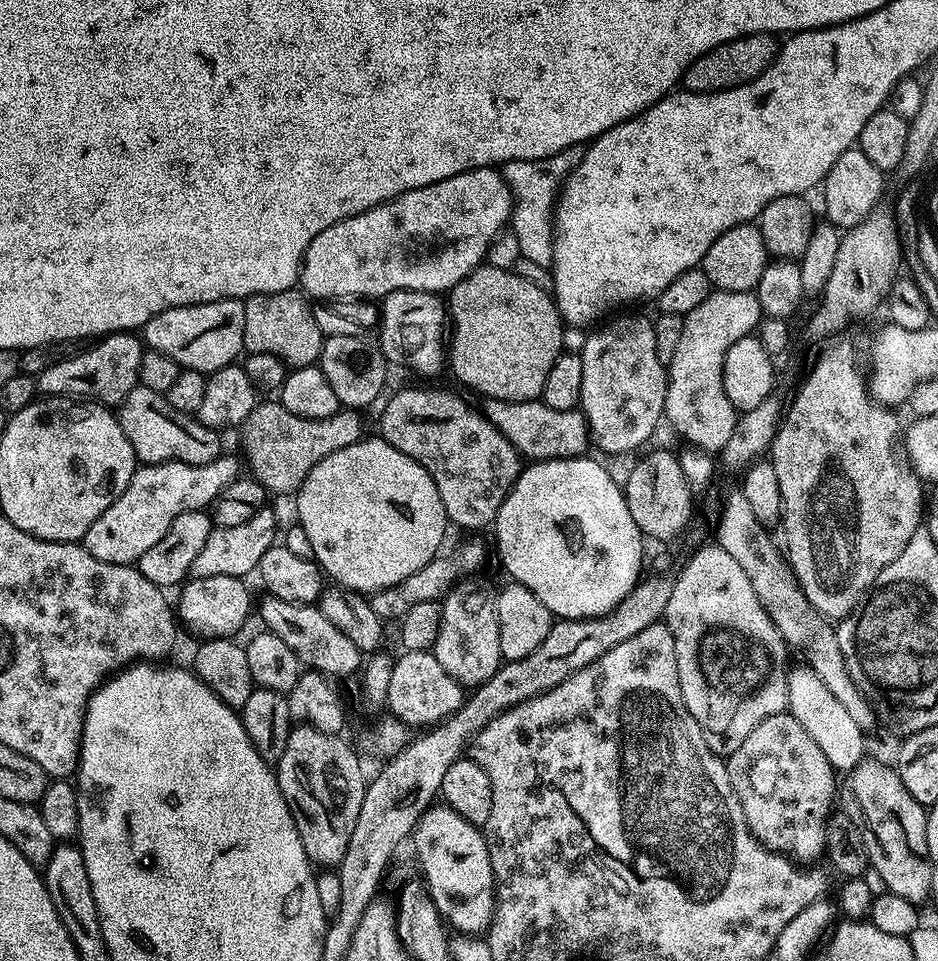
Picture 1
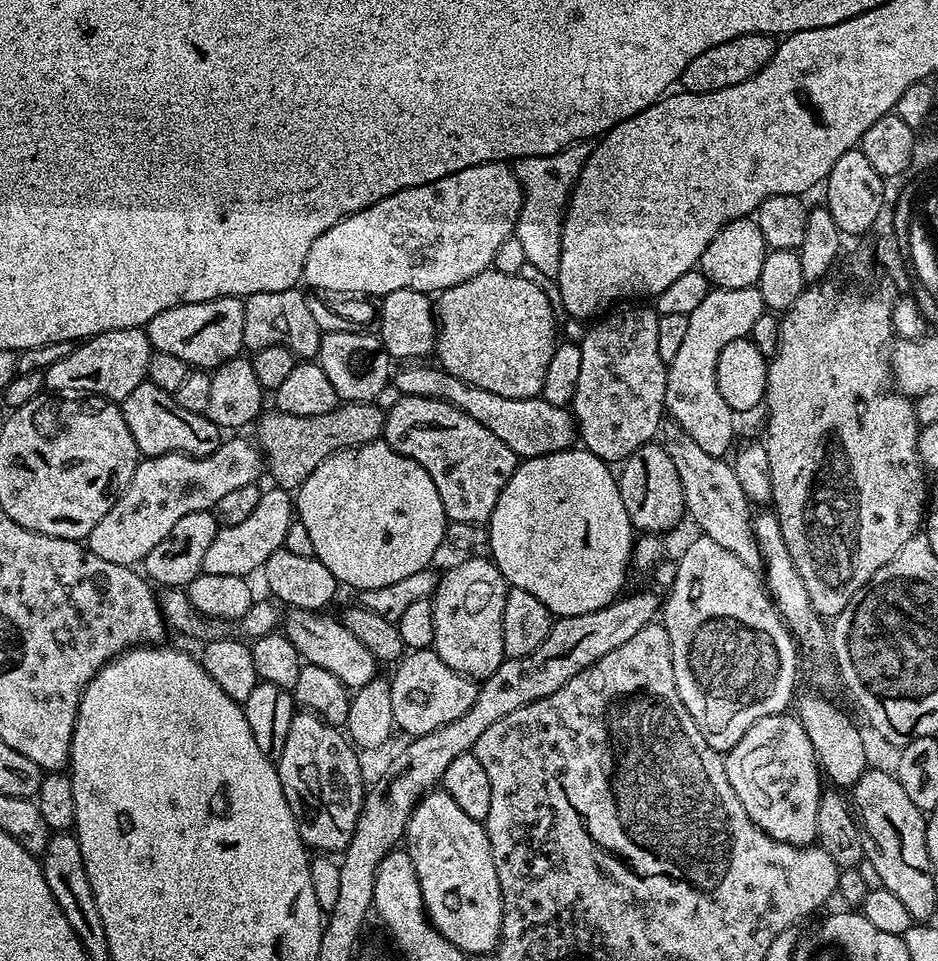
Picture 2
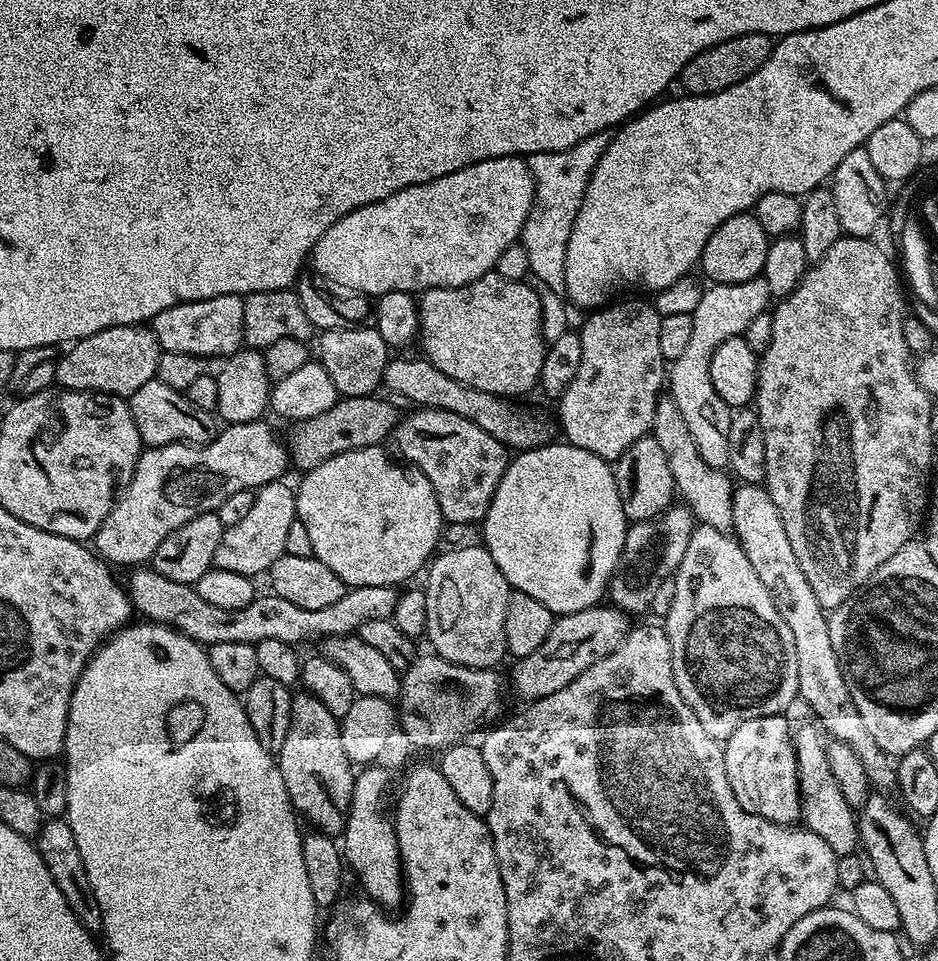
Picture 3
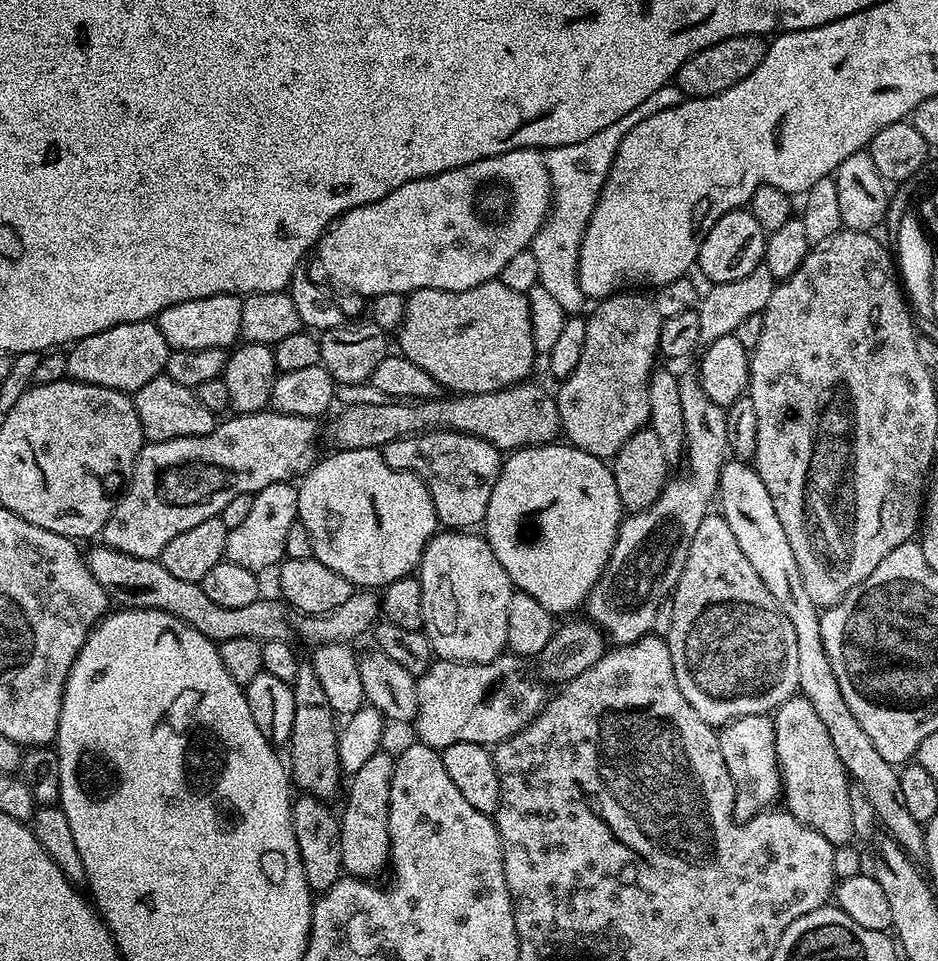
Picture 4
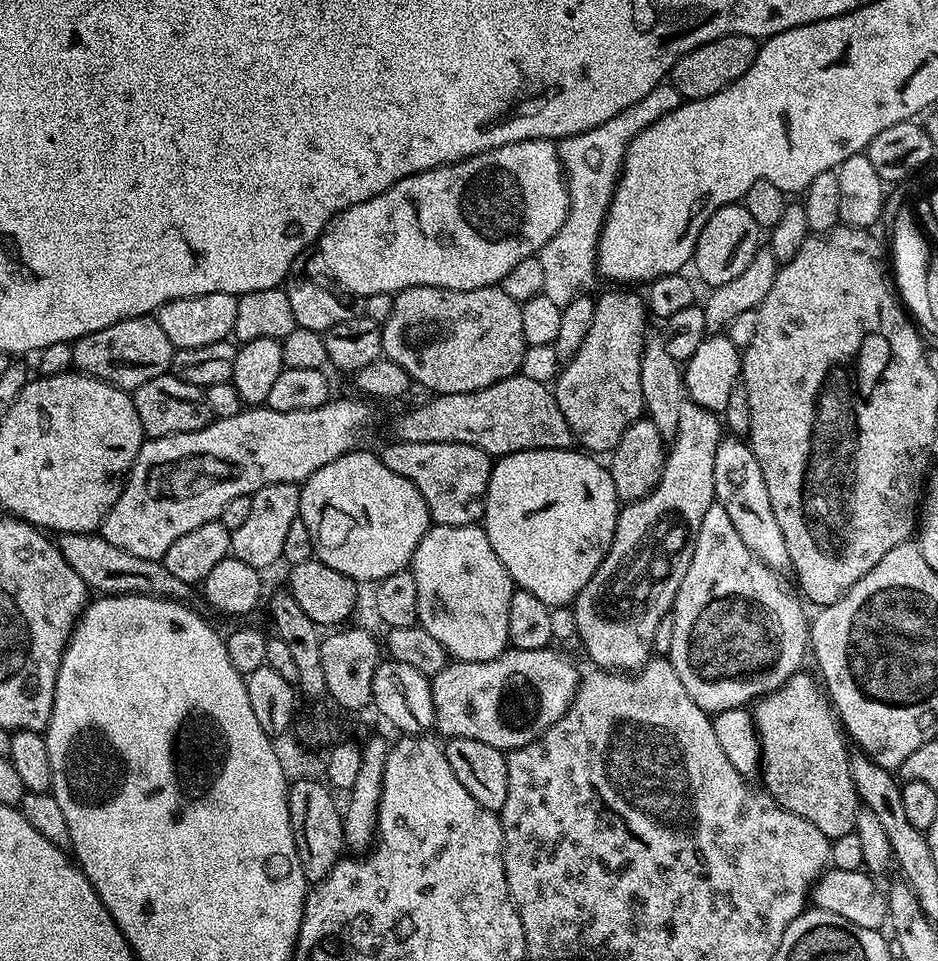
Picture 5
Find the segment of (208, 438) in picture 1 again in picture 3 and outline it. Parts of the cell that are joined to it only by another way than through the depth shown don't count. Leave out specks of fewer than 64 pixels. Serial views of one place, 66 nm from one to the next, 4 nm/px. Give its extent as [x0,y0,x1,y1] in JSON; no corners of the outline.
[127,379,221,448]

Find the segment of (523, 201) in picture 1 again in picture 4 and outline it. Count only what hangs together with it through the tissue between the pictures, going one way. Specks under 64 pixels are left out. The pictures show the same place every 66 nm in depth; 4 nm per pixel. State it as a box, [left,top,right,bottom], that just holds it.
[530,82,681,314]

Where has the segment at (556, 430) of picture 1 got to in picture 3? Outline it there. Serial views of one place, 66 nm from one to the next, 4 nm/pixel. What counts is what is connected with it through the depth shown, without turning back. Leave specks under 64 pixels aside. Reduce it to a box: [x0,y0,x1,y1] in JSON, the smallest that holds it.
[382,356,551,451]

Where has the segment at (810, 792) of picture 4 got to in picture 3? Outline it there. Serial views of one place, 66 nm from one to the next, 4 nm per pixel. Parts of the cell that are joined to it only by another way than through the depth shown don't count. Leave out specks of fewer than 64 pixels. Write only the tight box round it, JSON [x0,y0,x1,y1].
[794,726,862,858]

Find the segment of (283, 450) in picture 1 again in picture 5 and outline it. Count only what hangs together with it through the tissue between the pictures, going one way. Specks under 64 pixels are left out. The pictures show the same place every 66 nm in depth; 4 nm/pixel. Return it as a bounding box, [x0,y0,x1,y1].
[392,375,574,458]

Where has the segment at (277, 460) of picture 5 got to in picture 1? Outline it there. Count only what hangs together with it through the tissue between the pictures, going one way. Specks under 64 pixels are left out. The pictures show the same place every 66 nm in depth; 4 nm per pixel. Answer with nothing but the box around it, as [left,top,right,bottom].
[82,454,242,565]

